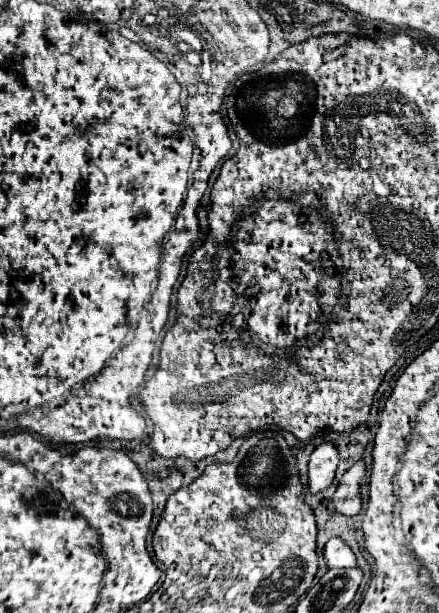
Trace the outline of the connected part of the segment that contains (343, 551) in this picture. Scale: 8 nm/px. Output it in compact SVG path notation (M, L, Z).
M332 537L326 547L324 547L324 559L326 565L332 567L354 567L356 565L356 555L348 547L348 543L340 537Z

